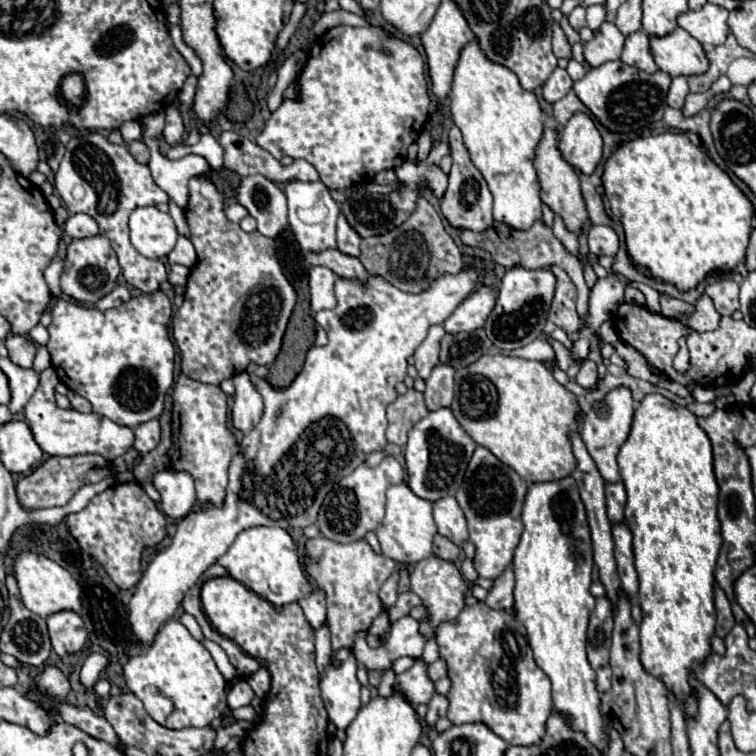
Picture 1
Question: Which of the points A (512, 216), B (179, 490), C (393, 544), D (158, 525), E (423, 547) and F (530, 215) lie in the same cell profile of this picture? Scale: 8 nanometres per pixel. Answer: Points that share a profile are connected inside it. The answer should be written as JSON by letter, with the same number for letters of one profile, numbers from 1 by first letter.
{"A":1,"B":2,"C":3,"D":4,"E":3,"F":1}

